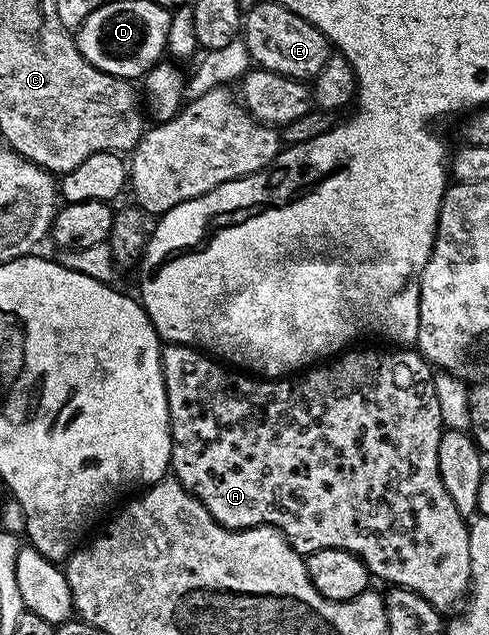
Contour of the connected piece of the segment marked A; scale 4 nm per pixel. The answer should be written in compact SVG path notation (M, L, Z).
M166 344L161 350L161 370L163 371L163 383L165 384L167 407L169 408L169 430L171 431L171 439L173 440L171 459L169 460L172 476L176 477L177 482L179 482L188 493L195 495L195 499L199 499L199 503L203 503L203 507L207 507L207 511L211 511L213 518L223 527L227 527L228 529L253 529L256 525L271 525L288 539L289 546L294 551L302 555L308 555L315 551L323 551L324 549L351 551L369 568L370 574L372 574L376 580L378 577L381 581L390 581L388 583L390 586L415 591L419 595L423 595L423 599L430 601L438 611L453 609L457 604L460 606L462 602L466 600L467 594L471 589L471 547L469 546L469 526L467 524L467 518L461 514L459 507L455 507L455 503L451 503L451 495L447 495L447 487L443 487L443 479L439 479L439 439L443 432L443 426L440 417L439 400L435 393L435 383L433 382L433 376L435 374L434 366L430 365L429 362L421 356L420 352L413 347L389 348L390 350L357 348L358 347L350 348L348 351L334 356L328 363L321 363L316 367L306 368L300 375L290 375L284 379L258 379L256 376L246 375L244 372L234 371L232 368L226 367L220 360L206 355L200 349L194 349L192 345Z

